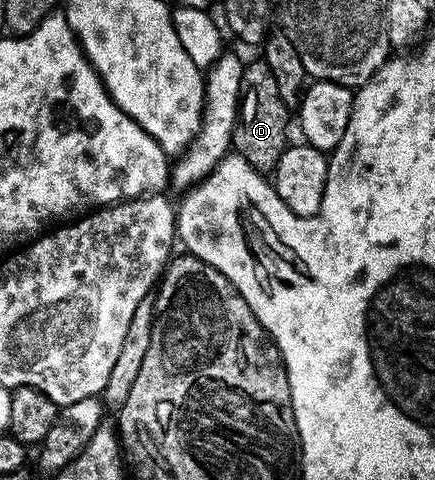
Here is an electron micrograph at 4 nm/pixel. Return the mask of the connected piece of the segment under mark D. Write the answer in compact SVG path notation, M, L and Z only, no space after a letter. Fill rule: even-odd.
M255 58L247 63L240 78L240 94L238 95L238 117L234 123L234 139L232 148L237 155L243 156L263 174L269 173L278 164L278 159L288 147L286 141L286 116L288 110L280 98L280 89L276 87L276 78L272 78L272 70L268 70L265 60Z

